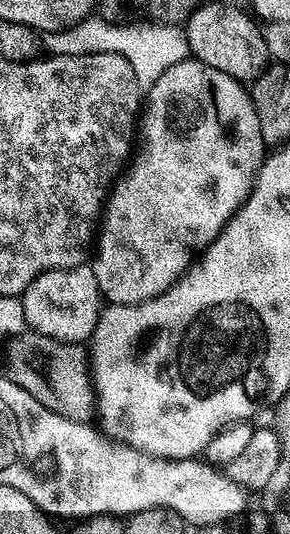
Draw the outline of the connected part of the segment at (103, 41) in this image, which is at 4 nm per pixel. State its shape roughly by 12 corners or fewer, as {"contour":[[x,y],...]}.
{"contour":[[91,16],[47,33],[51,55],[115,54],[149,88],[190,54],[185,33]]}

